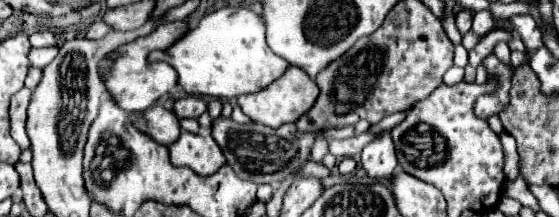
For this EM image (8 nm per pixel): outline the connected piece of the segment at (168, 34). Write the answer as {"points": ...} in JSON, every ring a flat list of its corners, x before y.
{"points":[[172,22,172,24,162,24,158,26,152,34,144,36,144,38,136,38,134,42,128,42,124,46,118,48,116,58,110,62,108,72,102,74,104,84,108,94,112,96,112,100,116,102,118,108,126,110,126,112,144,112,148,110,160,96,168,94,170,88,176,86,176,72,172,72,172,66,168,66,166,62,154,62,148,64,148,54,152,50,164,50,168,48,174,40,178,40,184,32,188,30,188,26,184,22]]}

